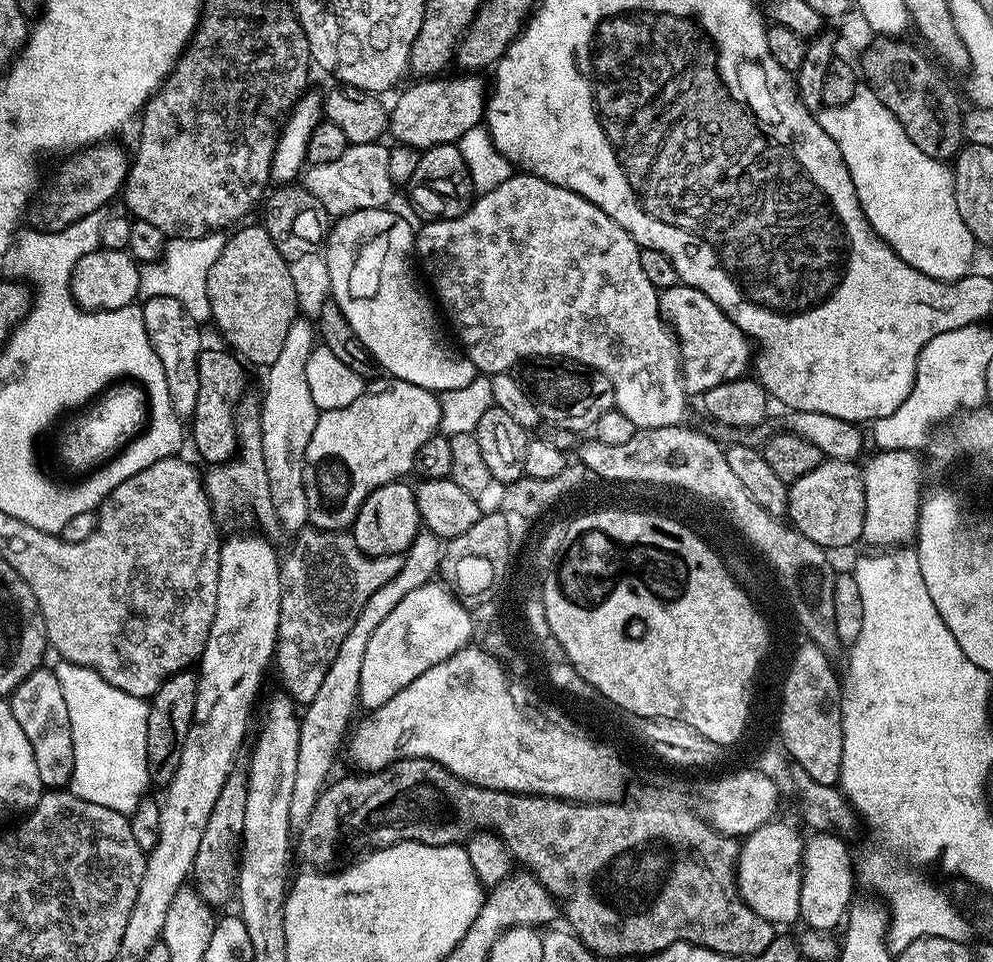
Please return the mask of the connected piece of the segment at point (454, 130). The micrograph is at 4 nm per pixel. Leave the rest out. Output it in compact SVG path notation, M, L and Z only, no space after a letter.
M476 74L464 76L440 76L415 81L391 107L388 130L401 145L419 150L434 145L457 143L467 130L481 125L486 114L487 85Z

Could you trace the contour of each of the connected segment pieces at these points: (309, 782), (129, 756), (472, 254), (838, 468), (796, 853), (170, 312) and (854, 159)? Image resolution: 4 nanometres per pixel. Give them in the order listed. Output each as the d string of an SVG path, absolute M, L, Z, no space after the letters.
M424 528L416 533L414 542L405 553L402 570L392 581L370 596L370 601L366 602L350 634L343 639L334 662L328 667L322 685L314 696L314 701L305 707L303 711L305 714L304 716L302 714L299 721L299 752L297 752L294 791L290 800L288 819L289 840L292 844L299 843L303 831L307 829L310 815L316 809L317 799L327 783L326 778L334 764L338 748L344 736L347 737L354 708L357 709L359 705L360 673L370 638L390 612L399 608L400 600L406 598L409 592L421 591L421 587L426 585L436 572L439 573L443 555L443 541L440 541L432 531Z
M60 660L55 665L54 671L58 674L58 682L62 682L62 694L66 698L66 710L70 710L70 730L74 738L74 774L70 791L73 795L80 799L84 799L88 803L104 806L109 810L118 811L124 815L132 814L132 811L140 804L140 799L144 796L144 791L150 788L150 773L147 770L147 754L146 754L146 734L147 734L147 716L149 709L149 701L139 696L131 696L122 690L118 690L118 686L110 686L110 682L103 680L98 673L90 670L86 666L78 666L72 664L69 660Z
M513 174L506 182L502 182L502 186L477 195L468 212L458 218L424 222L414 236L414 252L423 275L425 272L432 283L431 291L434 293L435 303L443 315L445 312L457 338L466 350L467 363L472 365L477 373L493 376L511 371L521 362L542 356L575 360L578 364L585 364L606 374L606 378L614 387L615 407L634 422L637 429L677 426L682 422L688 402L688 395L684 391L684 373L680 370L680 346L660 314L660 292L642 271L640 250L641 248L635 246L632 241L632 235L622 230L622 226L610 222L610 218L602 214L598 206L586 203L586 198L572 196L570 190L558 189L550 182L541 182L536 176L527 174Z
M824 458L821 463L788 487L787 519L791 527L820 548L848 548L863 534L866 490L861 465L856 460Z
M768 821L743 839L742 855L735 867L737 895L754 913L774 926L799 919L804 845L792 827L778 821Z
M160 296L143 301L143 316L154 350L166 370L166 386L170 386L170 402L177 416L195 417L199 402L199 356L204 349L201 325L187 313L186 306L177 298Z
M857 86L854 98L837 108L822 107L814 119L830 134L838 146L846 170L854 182L858 202L866 214L870 226L887 241L908 265L935 280L955 282L971 269L970 262L976 248L976 241L958 211L955 196L955 178L951 165L943 164L939 157L927 156L910 142L903 124L875 97L867 86Z

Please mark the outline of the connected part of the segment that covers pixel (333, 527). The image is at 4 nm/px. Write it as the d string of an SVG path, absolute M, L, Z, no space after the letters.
M392 380L391 383L392 392L384 390L384 396L377 396L374 390L368 390L365 391L363 396L358 397L354 402L350 402L350 406L343 406L344 412L338 409L319 413L317 425L314 427L314 434L310 437L310 444L306 447L304 458L305 494L309 504L308 519L311 527L319 528L321 532L343 532L351 529L356 520L356 515L359 514L360 507L366 502L368 495L374 490L391 483L388 476L392 476L395 481L399 481L401 478L398 477L396 472L404 478L413 471L416 456L419 455L419 448L423 446L420 443L420 388L410 382L402 382L401 380Z

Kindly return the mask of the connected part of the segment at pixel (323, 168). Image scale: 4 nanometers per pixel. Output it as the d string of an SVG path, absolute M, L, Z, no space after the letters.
M383 143L353 144L337 161L325 165L311 165L303 173L302 187L310 190L318 202L328 211L329 217L339 218L371 208L387 208L392 196L394 185L390 180L389 161L390 152Z

